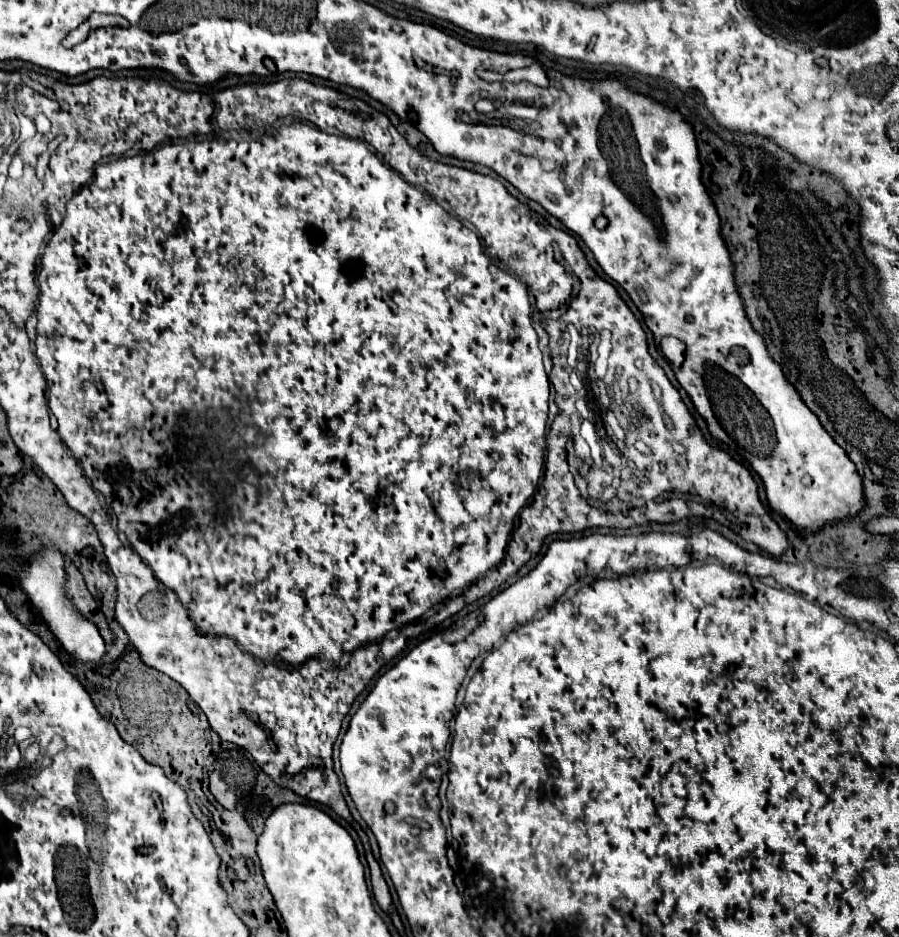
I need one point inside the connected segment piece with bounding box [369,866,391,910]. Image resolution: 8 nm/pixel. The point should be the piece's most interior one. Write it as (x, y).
(380, 889)

